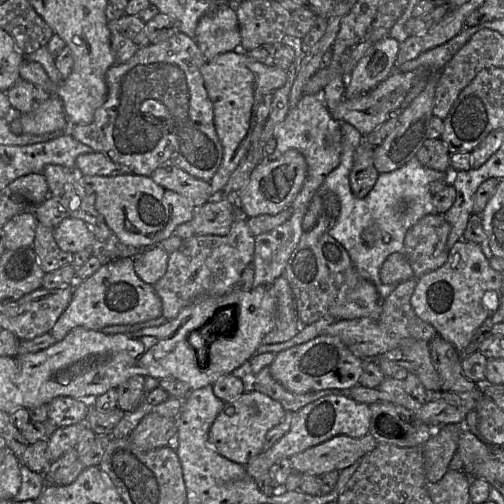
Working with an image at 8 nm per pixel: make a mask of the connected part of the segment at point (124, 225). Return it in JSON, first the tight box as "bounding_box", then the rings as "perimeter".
{"bounding_box":[81,173,194,248],"perimeter":[[[134,173],[117,176],[81,175],[82,182],[95,193],[95,208],[119,240],[130,246],[148,248],[172,234],[176,227],[193,219],[194,211],[178,193],[164,189],[150,176]]]}

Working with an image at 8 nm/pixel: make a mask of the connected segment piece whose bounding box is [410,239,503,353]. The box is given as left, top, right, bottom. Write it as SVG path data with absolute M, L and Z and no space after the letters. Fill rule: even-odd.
M461 239L450 249L443 266L418 279L410 300L415 314L431 324L458 353L501 304L503 275L491 267L490 256L485 245Z

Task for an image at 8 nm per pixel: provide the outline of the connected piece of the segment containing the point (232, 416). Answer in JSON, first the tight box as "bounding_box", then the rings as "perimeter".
{"bounding_box":[209,391,285,466],"perimeter":[[[258,391],[244,392],[231,402],[224,403],[209,430],[209,444],[223,457],[246,466],[264,451],[267,433],[282,421],[285,414],[283,406],[268,395]]]}

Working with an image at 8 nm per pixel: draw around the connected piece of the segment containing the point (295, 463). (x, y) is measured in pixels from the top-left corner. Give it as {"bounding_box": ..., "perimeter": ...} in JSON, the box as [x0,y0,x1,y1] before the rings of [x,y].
{"bounding_box":[289,433,377,476],"perimeter":[[[369,433],[358,438],[337,435],[292,456],[289,460],[293,471],[321,476],[350,467],[371,452],[377,444],[377,440]]]}

